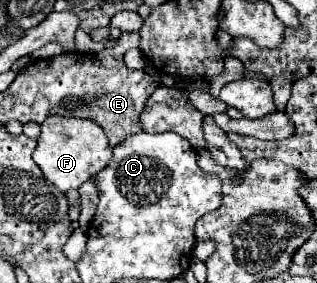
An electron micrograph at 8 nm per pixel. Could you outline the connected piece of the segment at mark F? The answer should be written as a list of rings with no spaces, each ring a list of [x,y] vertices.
[[[49,116],[41,124],[41,136],[33,152],[33,160],[41,168],[43,176],[63,192],[77,190],[95,172],[103,170],[109,158],[111,158],[111,148],[99,124],[95,124],[93,120],[63,118],[63,116]]]

